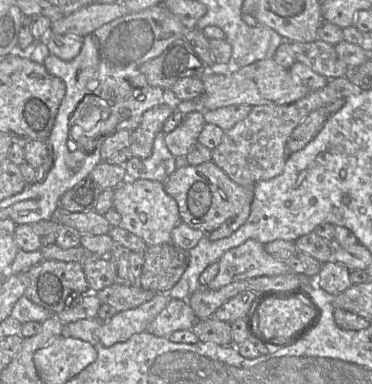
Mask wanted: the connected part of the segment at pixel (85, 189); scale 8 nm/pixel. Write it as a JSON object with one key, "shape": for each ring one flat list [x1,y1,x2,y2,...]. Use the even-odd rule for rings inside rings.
{"shape":[[89,177,78,182,59,199,59,209,67,212,88,212,95,208,102,189]]}

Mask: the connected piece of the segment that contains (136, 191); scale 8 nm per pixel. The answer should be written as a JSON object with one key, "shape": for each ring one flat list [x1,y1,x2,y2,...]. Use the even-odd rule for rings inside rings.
{"shape":[[126,179,113,189,113,206,121,216,121,227,141,238,145,244,155,246,171,243,171,232,181,222,176,201,158,181]]}

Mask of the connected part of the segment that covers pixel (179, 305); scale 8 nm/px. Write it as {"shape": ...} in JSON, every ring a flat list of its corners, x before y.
{"shape":[[171,299,150,323,147,332,158,337,168,337,175,331,192,329,197,322,198,319,187,301]]}

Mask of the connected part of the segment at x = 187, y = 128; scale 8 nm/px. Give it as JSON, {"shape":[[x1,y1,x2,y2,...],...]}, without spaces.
{"shape":[[190,112,183,116,173,131,164,135,169,151,177,157,185,157,198,143,198,136,206,124,202,112]]}

